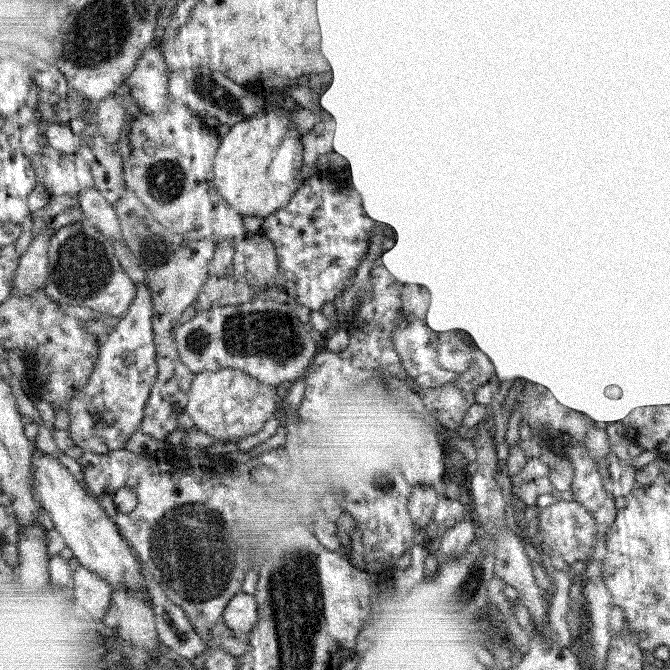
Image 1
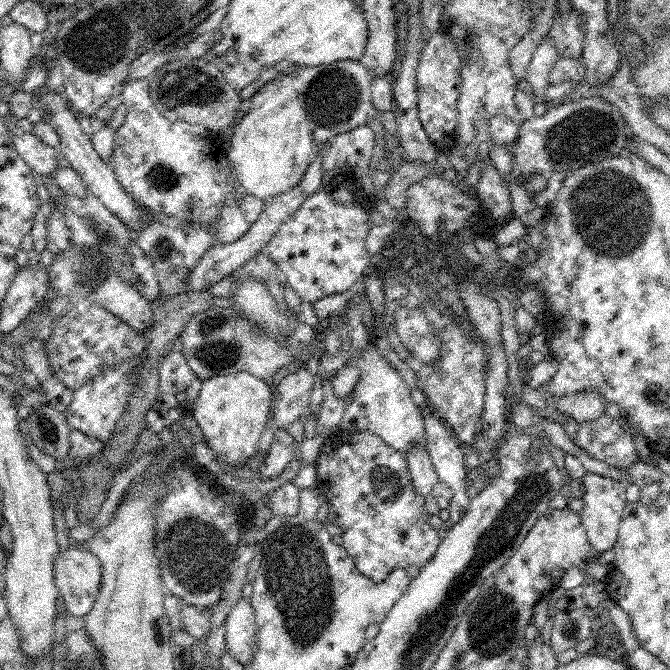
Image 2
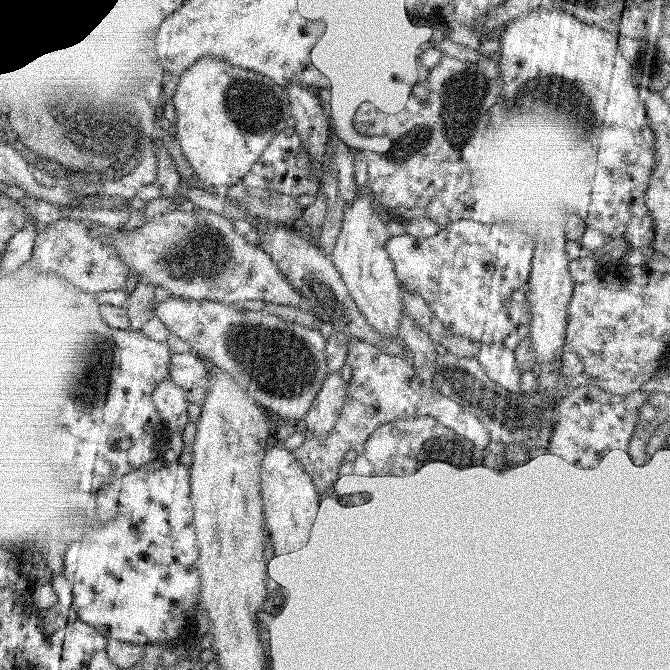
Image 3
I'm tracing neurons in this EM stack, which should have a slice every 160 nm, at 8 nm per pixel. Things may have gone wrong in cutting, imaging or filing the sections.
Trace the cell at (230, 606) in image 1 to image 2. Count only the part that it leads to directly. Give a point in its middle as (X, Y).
(241, 630)

